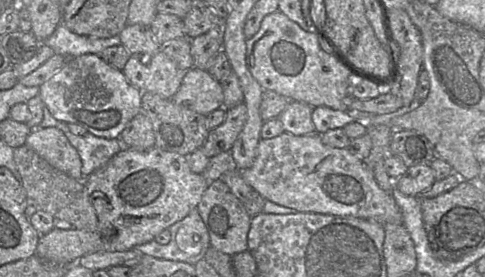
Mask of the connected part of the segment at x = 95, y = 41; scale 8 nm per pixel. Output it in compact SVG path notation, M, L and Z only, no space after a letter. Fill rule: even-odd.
M60 24L42 44L49 46L56 54L66 59L95 54L100 55L106 48L121 44L119 35L111 38L94 38L76 34Z

